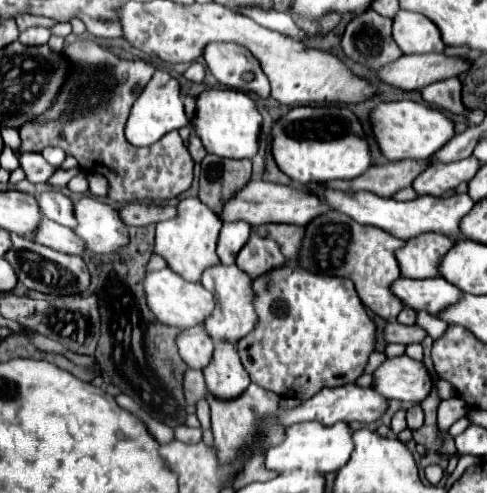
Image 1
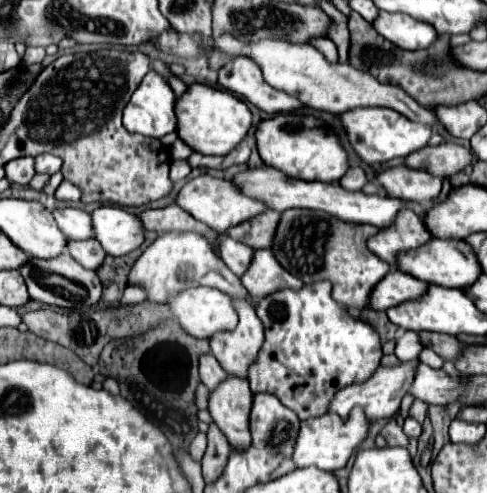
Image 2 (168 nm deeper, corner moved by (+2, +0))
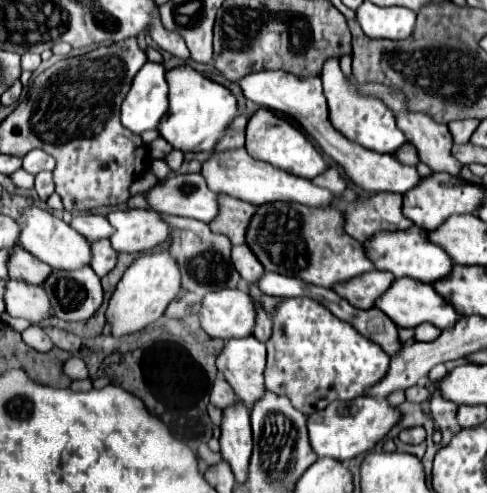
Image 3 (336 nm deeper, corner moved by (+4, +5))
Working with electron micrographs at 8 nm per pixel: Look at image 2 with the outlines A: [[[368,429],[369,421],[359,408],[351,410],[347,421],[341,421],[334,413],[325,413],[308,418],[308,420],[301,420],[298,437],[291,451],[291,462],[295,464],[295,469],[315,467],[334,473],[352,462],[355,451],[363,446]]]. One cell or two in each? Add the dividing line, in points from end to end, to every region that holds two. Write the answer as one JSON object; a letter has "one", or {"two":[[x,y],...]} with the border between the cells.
{"A":"one"}

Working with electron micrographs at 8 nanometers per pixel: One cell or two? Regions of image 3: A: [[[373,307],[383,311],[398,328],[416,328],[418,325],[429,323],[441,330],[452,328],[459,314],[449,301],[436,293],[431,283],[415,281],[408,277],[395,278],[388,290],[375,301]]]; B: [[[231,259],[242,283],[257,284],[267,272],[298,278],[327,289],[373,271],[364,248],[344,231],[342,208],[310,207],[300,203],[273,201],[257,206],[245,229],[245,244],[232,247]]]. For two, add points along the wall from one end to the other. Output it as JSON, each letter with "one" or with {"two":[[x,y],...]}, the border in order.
{"A":"one","B":{"two":[[245,243],[255,257],[267,271]]}}

